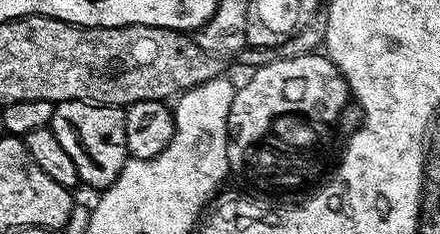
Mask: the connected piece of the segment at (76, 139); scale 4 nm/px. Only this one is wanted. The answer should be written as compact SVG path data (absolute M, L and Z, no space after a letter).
M66 101L52 109L51 128L54 137L74 160L78 177L83 186L107 189L122 173L130 156L126 149L126 117L123 107L103 107L101 103Z

